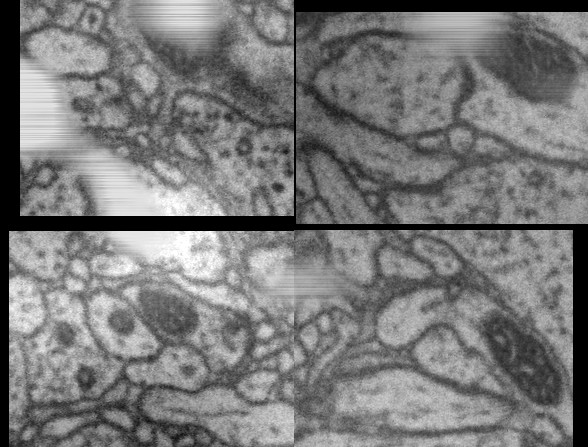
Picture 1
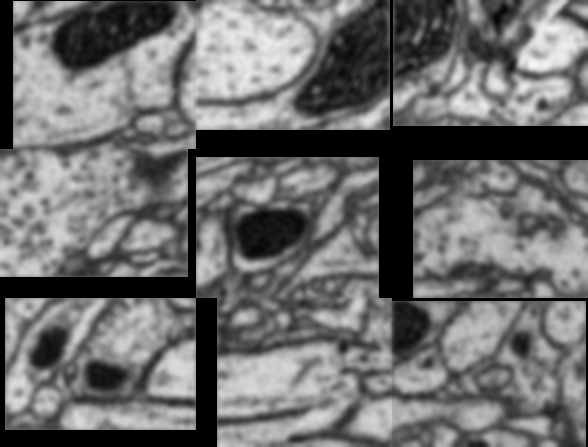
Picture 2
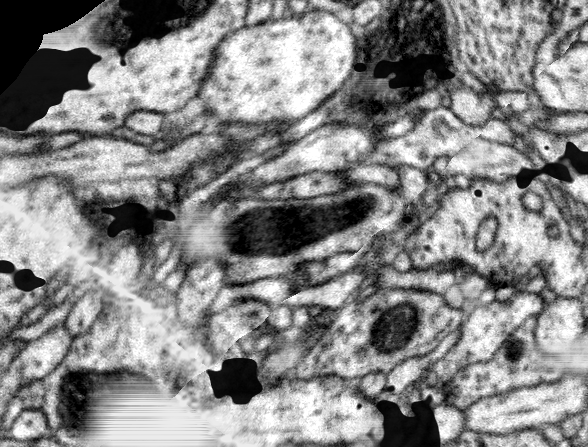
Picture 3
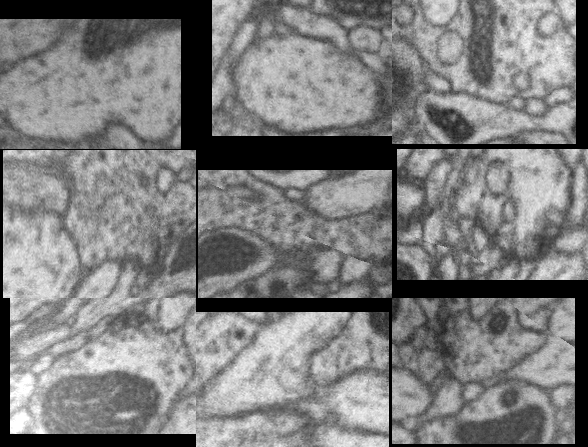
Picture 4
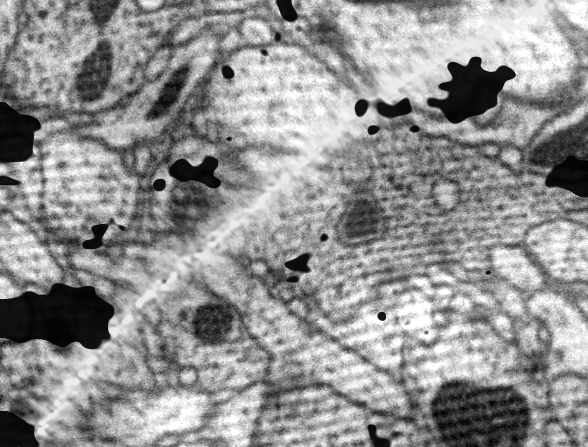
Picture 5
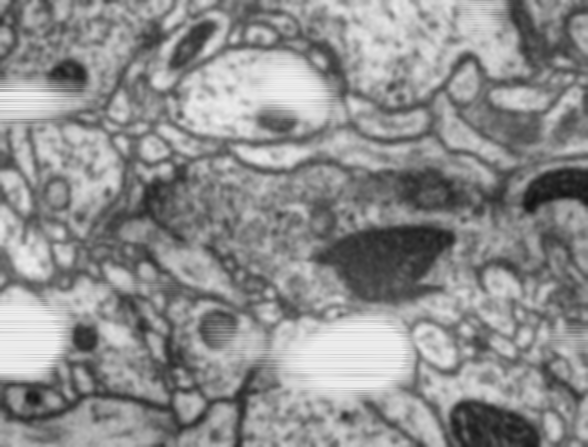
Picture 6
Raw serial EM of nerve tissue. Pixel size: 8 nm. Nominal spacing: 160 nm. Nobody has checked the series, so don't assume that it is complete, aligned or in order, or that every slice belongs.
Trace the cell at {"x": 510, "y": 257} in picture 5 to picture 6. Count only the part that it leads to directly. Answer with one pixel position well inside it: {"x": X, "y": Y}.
{"x": 501, "y": 286}

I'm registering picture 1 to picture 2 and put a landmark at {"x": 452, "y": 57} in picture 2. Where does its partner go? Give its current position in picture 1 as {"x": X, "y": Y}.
{"x": 162, "y": 87}

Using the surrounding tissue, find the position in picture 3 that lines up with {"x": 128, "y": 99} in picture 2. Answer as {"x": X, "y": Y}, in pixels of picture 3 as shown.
{"x": 129, "y": 99}

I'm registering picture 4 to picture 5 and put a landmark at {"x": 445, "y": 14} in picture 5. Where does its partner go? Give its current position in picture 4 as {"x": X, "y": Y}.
{"x": 122, "y": 24}

